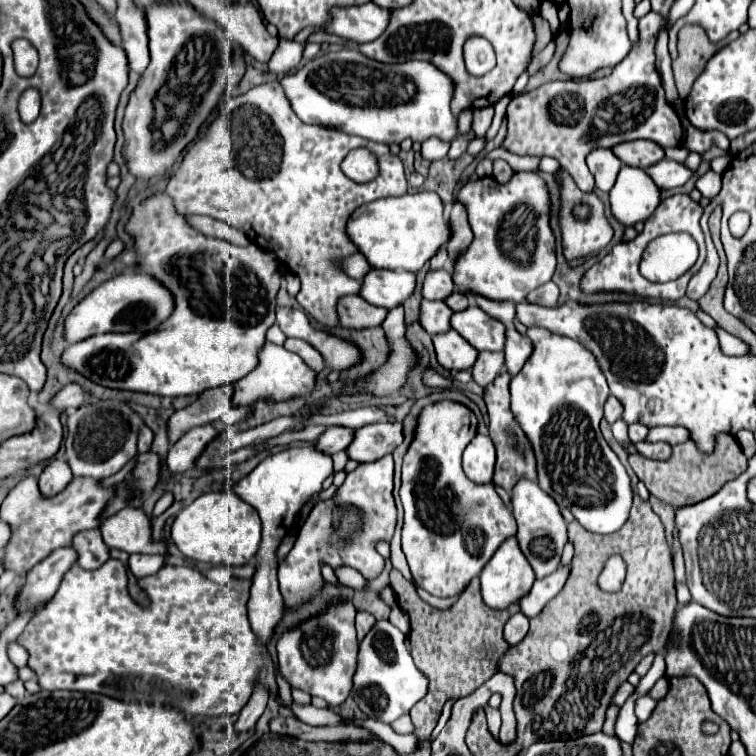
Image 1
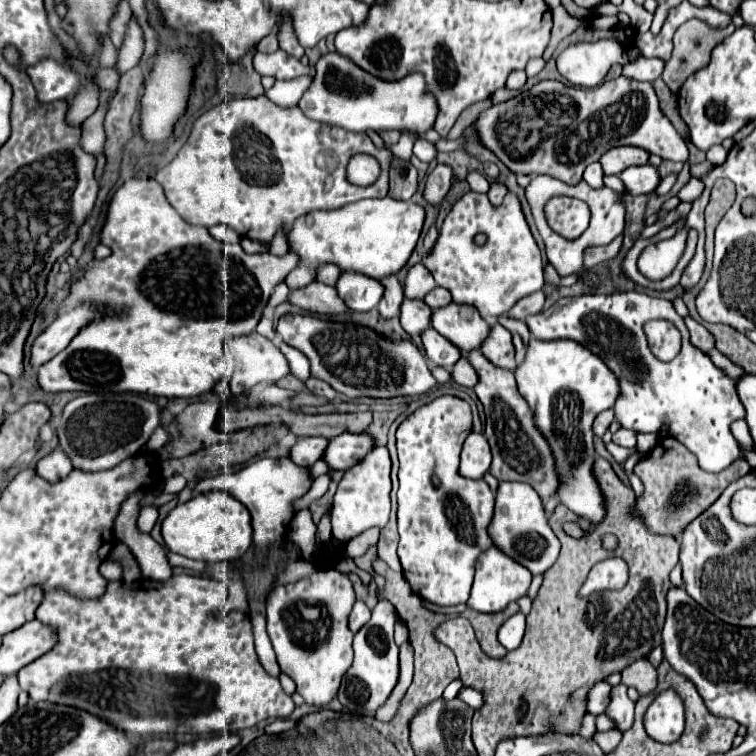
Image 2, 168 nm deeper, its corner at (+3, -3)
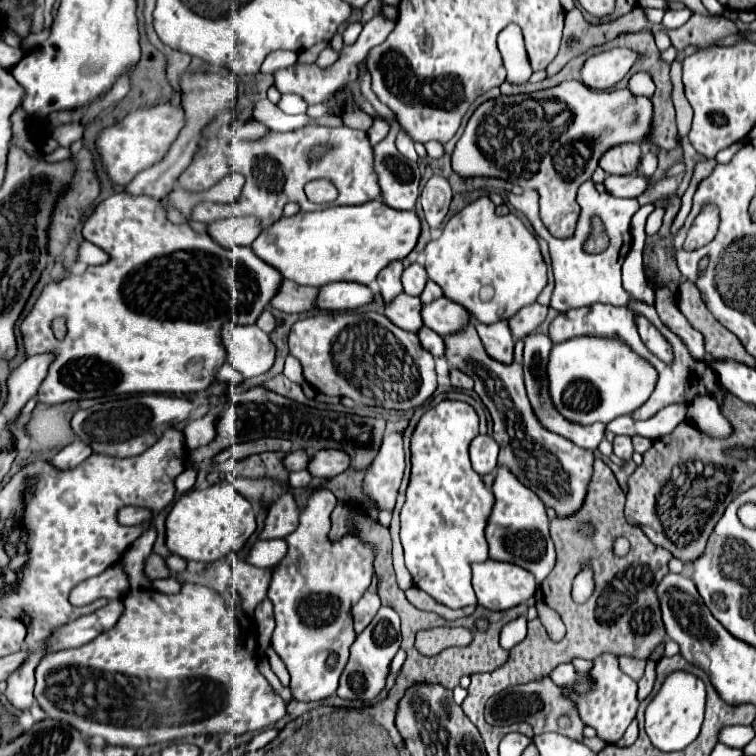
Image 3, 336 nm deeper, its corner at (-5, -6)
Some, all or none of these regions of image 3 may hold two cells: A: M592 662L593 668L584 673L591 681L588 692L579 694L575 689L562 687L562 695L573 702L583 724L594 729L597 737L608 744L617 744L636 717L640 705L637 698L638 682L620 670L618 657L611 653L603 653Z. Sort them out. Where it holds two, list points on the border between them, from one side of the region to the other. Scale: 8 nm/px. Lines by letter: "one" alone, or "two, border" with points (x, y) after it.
A: one

